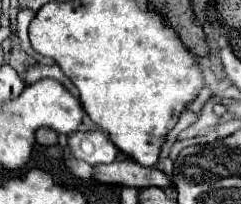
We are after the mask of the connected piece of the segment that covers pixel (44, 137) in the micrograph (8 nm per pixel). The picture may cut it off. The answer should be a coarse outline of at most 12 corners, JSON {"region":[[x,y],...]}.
{"region":[[39,129],[39,145],[57,145],[53,129]]}

